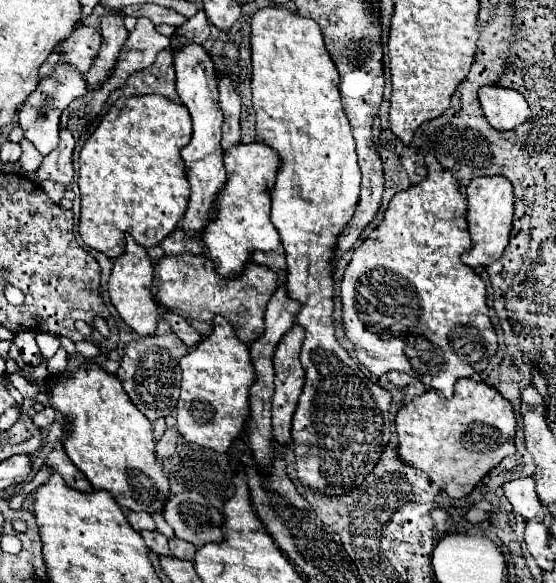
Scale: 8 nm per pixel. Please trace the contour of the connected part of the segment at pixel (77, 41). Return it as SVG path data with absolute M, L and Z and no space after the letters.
M82 24L70 34L70 38L60 42L60 46L62 46L62 60L70 62L78 72L86 74L90 64L98 56L100 42L102 42L102 36L98 34L98 30Z

